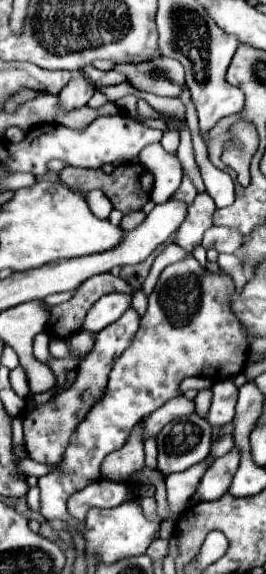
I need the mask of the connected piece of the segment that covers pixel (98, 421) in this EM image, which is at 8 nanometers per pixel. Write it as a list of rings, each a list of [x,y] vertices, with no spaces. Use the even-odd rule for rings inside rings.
[[[189,255],[187,259],[173,263],[169,267],[163,269],[163,273],[159,275],[159,281],[153,289],[153,293],[149,295],[149,305],[145,315],[139,321],[139,329],[131,341],[131,345],[123,351],[123,355],[115,361],[111,373],[109,373],[109,383],[105,393],[101,395],[101,399],[89,409],[89,413],[85,415],[83,423],[77,425],[71,443],[65,449],[63,461],[53,465],[51,471],[43,477],[39,477],[39,489],[41,489],[41,515],[47,521],[59,519],[63,521],[69,529],[77,531],[79,535],[83,535],[85,531],[85,523],[73,519],[67,511],[67,499],[71,497],[71,493],[81,491],[83,487],[95,483],[101,479],[101,463],[103,459],[111,453],[117,451],[125,445],[127,437],[131,435],[133,427],[143,421],[147,415],[151,415],[153,411],[157,411],[161,405],[165,405],[169,399],[181,395],[181,381],[185,377],[195,377],[195,375],[203,375],[209,379],[229,379],[233,375],[239,375],[243,371],[243,363],[247,359],[249,353],[249,345],[245,341],[245,335],[241,331],[241,325],[237,321],[237,317],[231,313],[227,301],[233,295],[233,283],[231,277],[227,273],[223,275],[215,275],[209,273],[207,269],[203,269],[193,255]]]

